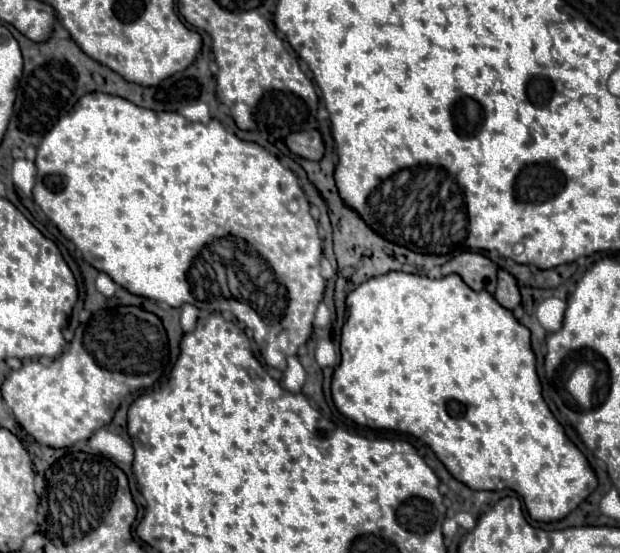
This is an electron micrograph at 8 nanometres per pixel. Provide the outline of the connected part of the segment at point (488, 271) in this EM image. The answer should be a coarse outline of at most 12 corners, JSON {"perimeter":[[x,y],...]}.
{"perimeter":[[464,251],[442,265],[470,289],[494,293],[498,267],[486,255]]}

